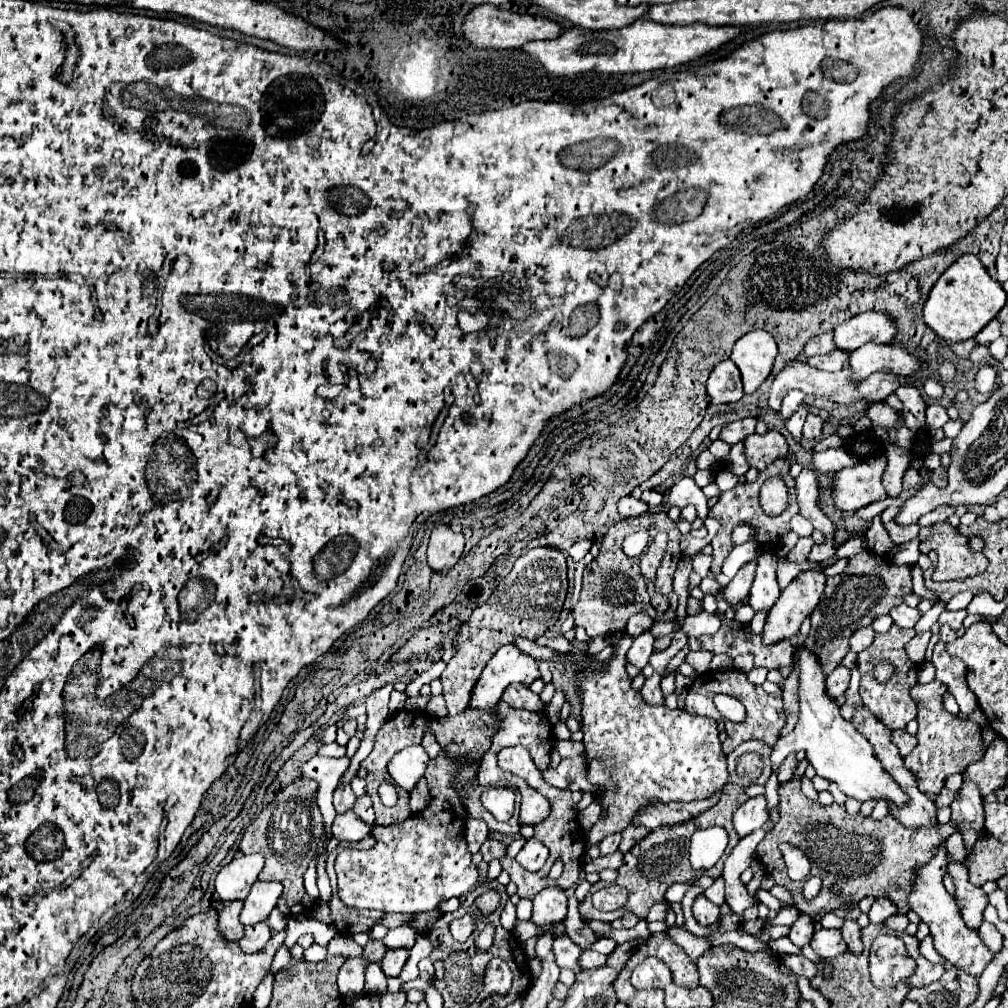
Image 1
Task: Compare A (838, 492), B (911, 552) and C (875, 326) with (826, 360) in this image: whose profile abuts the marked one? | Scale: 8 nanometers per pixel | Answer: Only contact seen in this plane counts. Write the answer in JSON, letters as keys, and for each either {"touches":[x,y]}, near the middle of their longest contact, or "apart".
{"A":"apart","B":"apart","C":{"touches":[843,349]}}

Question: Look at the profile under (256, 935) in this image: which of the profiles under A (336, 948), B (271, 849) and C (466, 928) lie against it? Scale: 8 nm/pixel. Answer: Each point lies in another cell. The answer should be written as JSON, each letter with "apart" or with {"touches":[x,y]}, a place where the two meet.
{"A":"apart","B":"apart","C":"apart"}

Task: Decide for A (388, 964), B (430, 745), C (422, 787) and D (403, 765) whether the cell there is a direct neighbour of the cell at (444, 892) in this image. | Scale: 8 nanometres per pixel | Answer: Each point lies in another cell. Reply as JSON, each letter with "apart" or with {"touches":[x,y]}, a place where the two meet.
{"A":"apart","B":{"touches":[436,755]},"C":{"touches":[429,796]},"D":{"touches":[426,767]}}

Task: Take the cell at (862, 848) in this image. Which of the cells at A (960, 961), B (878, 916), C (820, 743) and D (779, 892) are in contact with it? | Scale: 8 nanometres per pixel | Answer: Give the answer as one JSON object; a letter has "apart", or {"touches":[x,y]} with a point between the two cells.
{"A":{"touches":[915,869]},"B":{"touches":[891,900]},"C":{"touches":[779,794]},"D":{"touches":[787,890]}}

